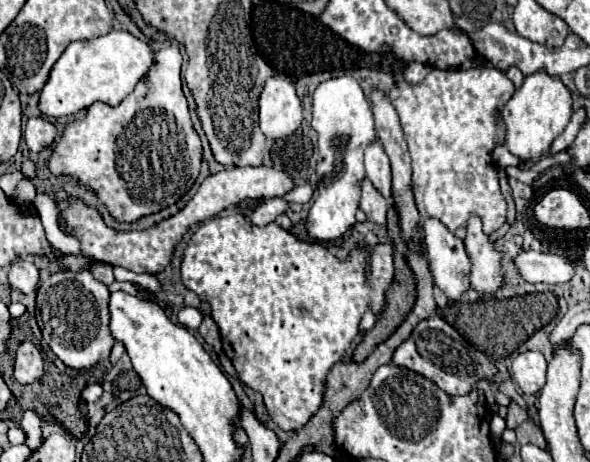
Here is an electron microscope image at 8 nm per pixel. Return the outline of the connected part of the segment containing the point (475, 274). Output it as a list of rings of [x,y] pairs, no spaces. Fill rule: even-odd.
[[[472,216],[466,226],[464,248],[470,258],[470,288],[476,290],[480,296],[494,294],[504,284],[502,274],[502,258],[504,254],[490,242],[488,234],[482,230],[480,218]]]

